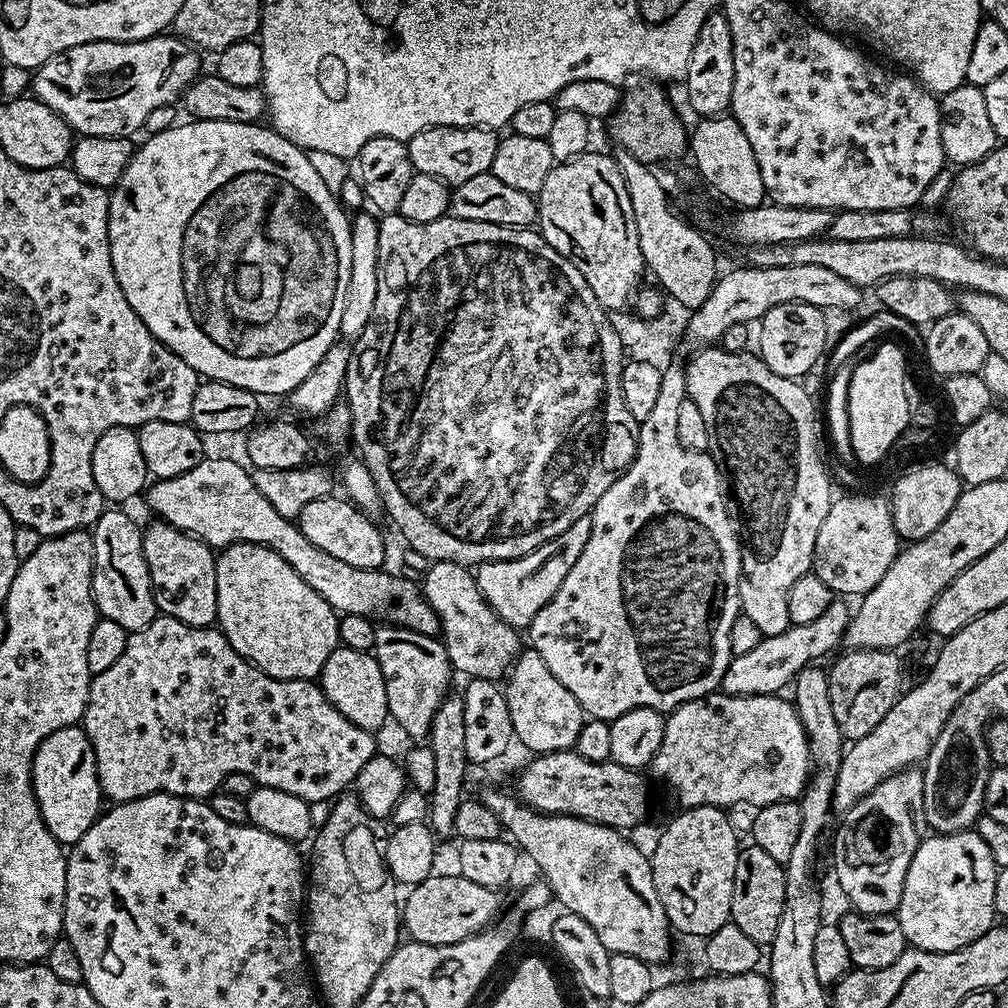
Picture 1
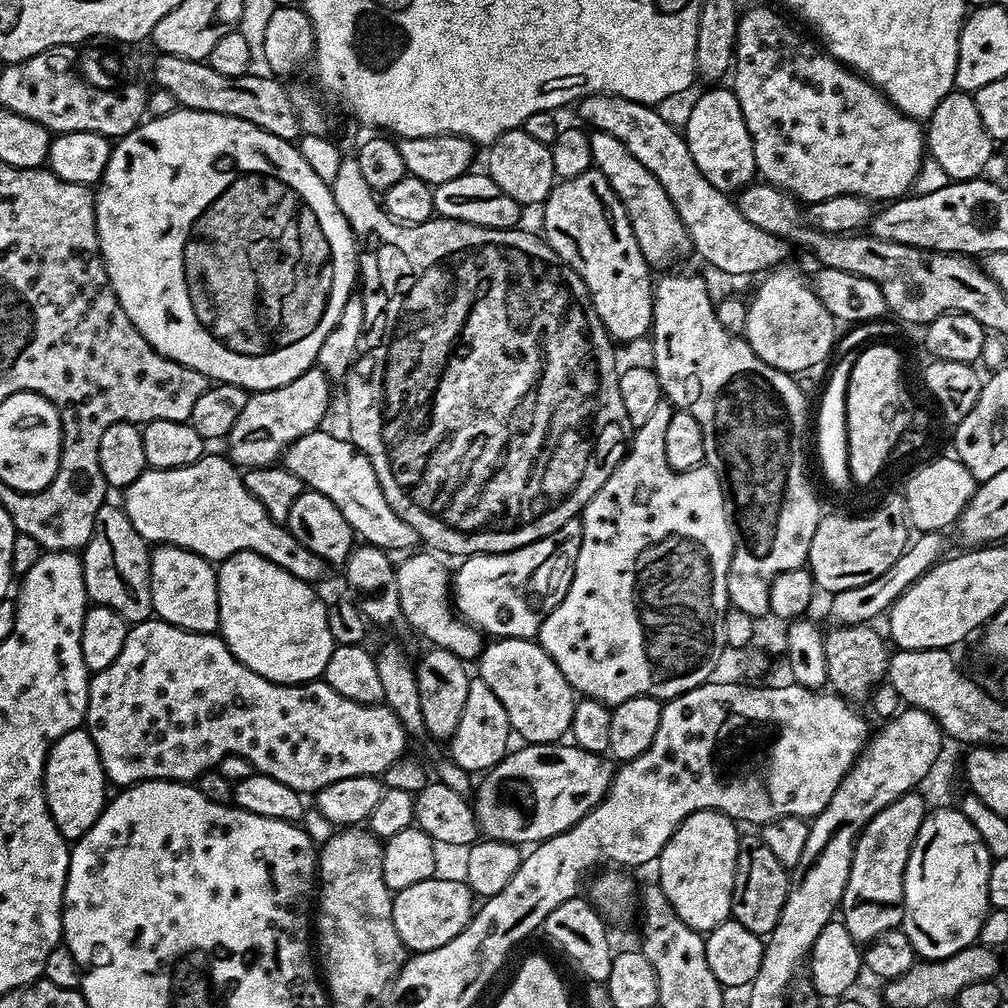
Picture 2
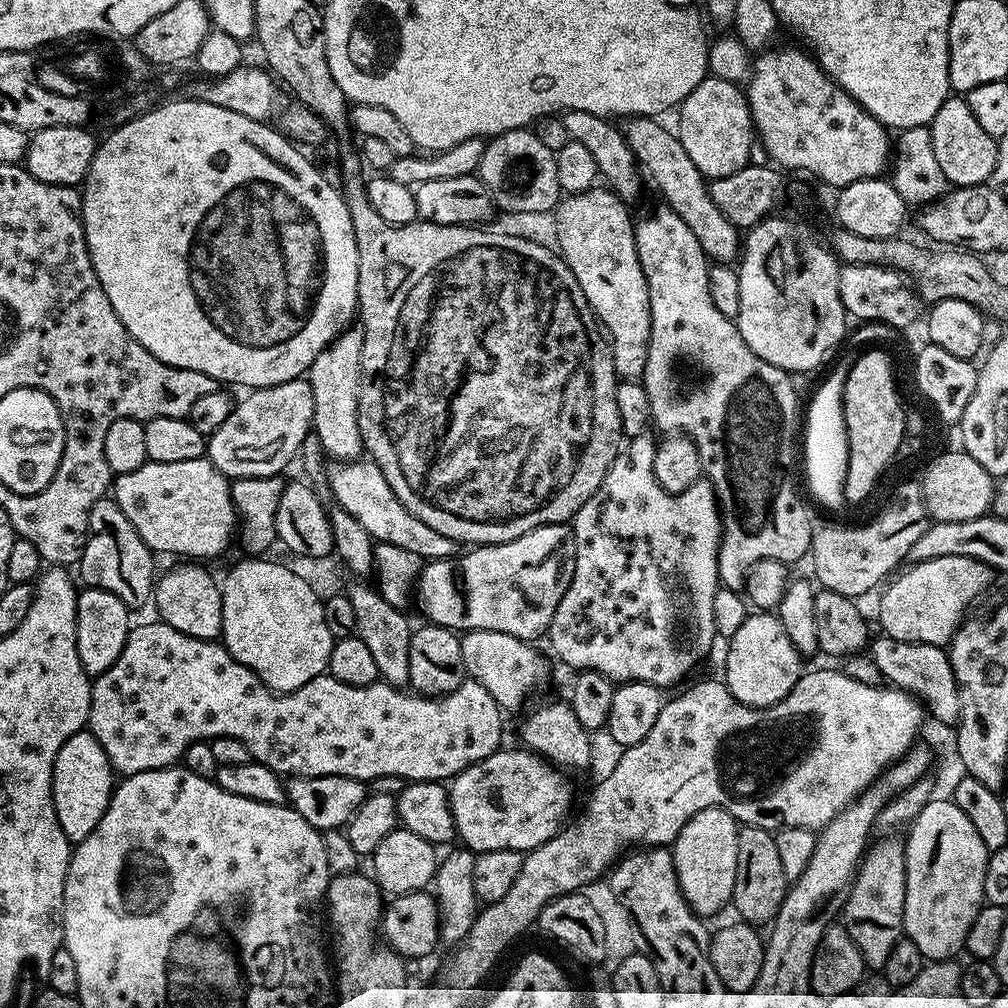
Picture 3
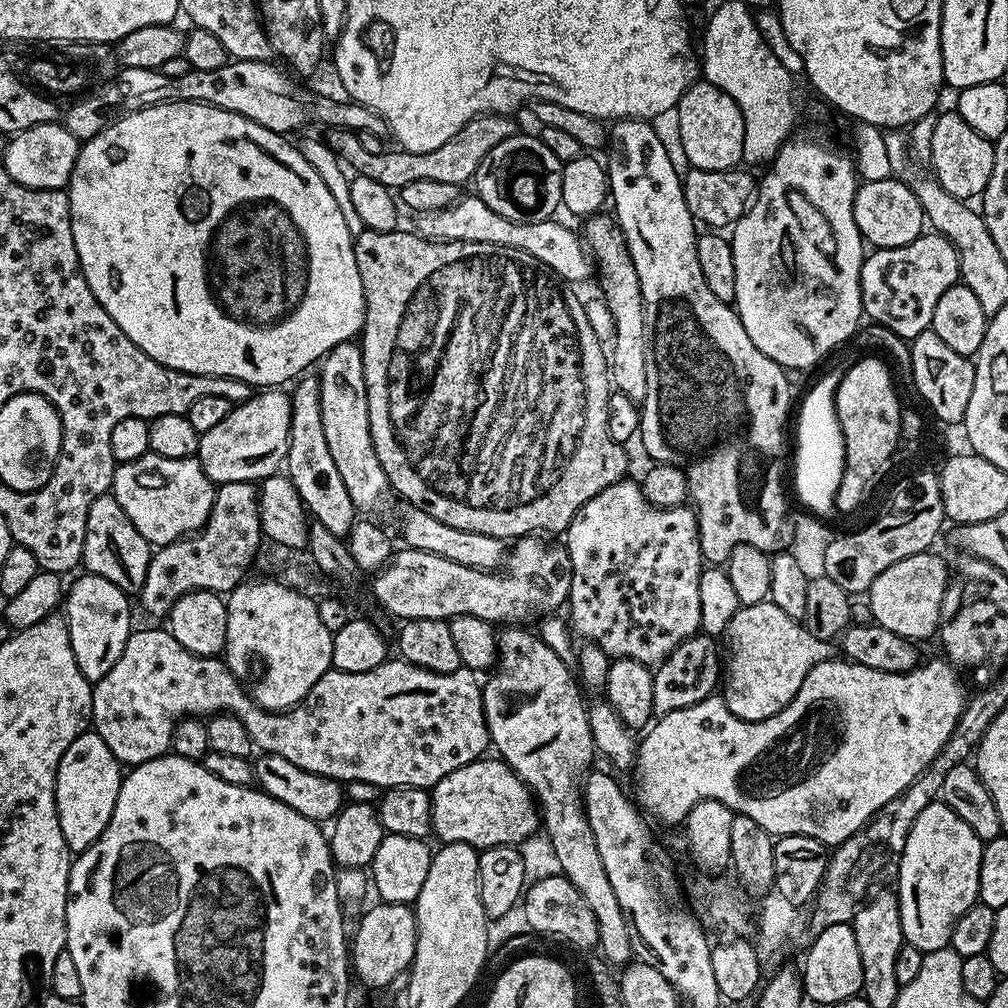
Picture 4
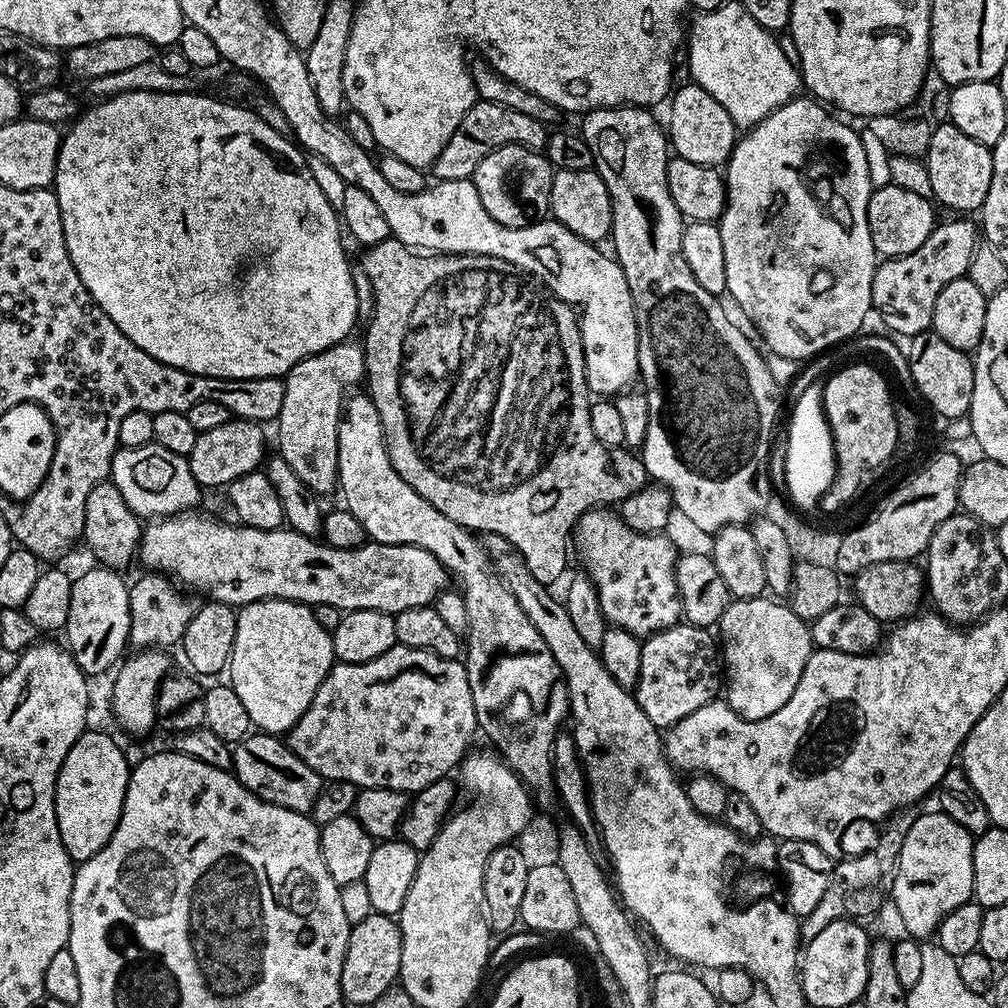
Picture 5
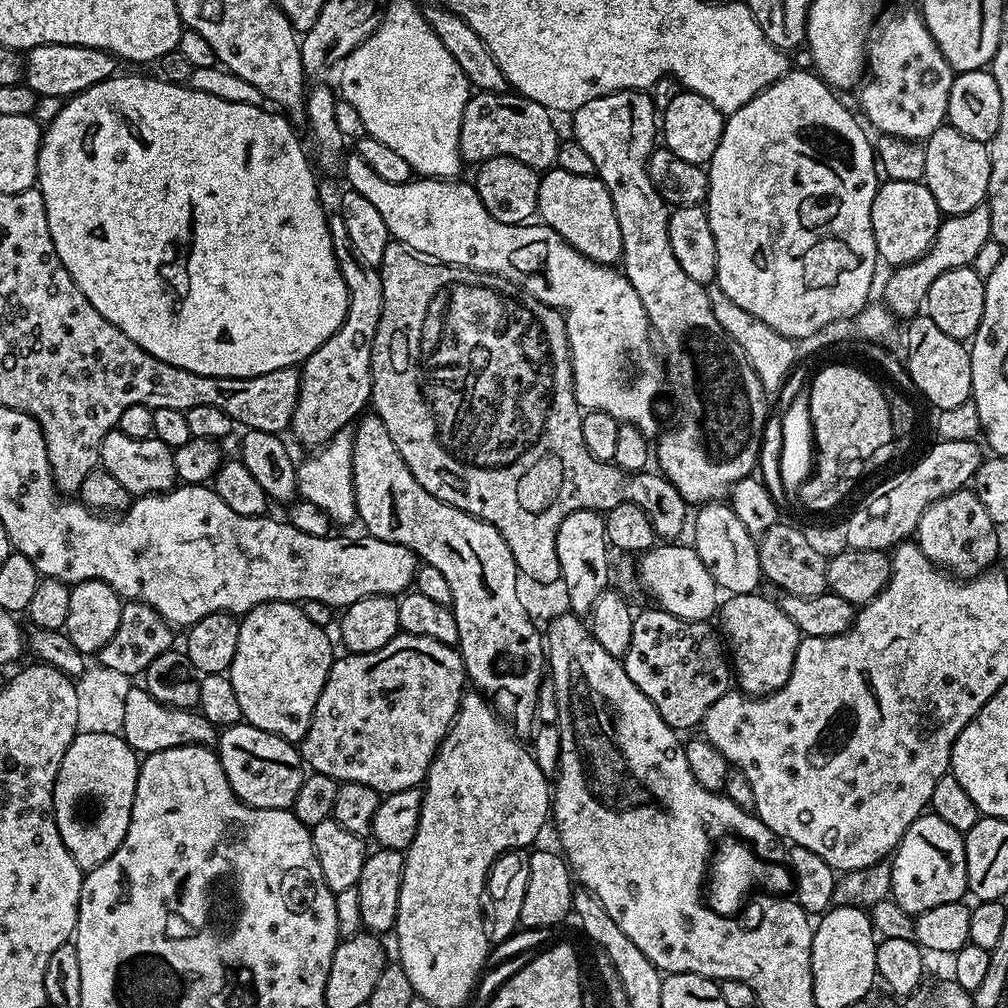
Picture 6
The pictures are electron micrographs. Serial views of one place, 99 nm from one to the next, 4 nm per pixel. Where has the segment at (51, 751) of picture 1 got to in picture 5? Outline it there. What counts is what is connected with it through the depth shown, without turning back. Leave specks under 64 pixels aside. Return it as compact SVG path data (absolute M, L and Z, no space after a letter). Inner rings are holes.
M85 730L70 746L56 779L56 817L62 846L66 846L72 861L94 858L110 842L110 834L114 834L122 814L129 775L130 763L123 750L104 732Z

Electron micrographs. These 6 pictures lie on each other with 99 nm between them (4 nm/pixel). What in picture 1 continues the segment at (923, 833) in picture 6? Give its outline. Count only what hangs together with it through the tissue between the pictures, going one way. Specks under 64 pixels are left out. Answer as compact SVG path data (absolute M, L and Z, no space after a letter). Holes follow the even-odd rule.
M974 830L925 835L910 862L910 870L906 870L902 902L894 913L902 926L905 941L911 947L927 952L949 952L958 950L974 942L974 938L986 934L997 919L994 910L996 870L994 858L990 858L990 849Z

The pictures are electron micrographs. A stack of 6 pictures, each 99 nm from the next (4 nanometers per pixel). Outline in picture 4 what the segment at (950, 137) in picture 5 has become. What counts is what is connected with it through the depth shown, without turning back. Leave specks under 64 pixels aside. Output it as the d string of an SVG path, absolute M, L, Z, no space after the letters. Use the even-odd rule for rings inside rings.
M955 110L939 113L930 150L930 172L941 184L942 189L965 202L971 201L971 196L979 197L983 193L994 170L996 150L993 141L982 138L982 134L971 128Z

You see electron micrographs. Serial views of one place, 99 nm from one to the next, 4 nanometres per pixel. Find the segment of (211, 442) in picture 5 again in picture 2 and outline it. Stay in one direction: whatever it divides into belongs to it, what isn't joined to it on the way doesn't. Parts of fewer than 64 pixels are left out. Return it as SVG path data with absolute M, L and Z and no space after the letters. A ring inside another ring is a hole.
M313 366L298 374L294 382L286 382L286 386L252 392L242 414L238 414L238 422L234 422L226 437L226 452L232 463L244 470L275 465L289 444L302 438L302 434L315 432L323 425L320 423L328 412L332 388L333 381L320 367Z

